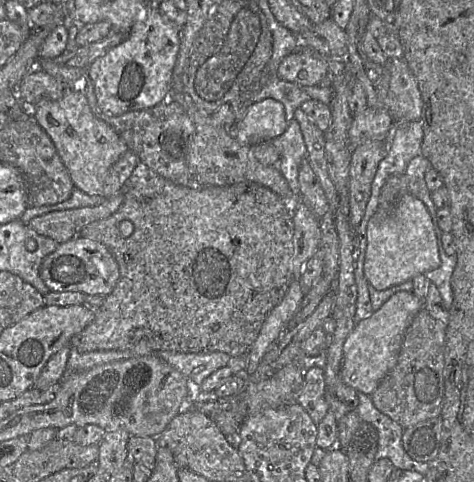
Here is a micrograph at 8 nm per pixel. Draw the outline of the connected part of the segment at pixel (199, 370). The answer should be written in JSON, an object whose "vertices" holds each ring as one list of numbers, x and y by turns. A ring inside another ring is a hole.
{"vertices":[[154,351,148,354,156,354,156,356,160,357,185,375,191,382,193,388,199,388,208,376,226,367,232,358,229,354,224,352,197,354]]}

